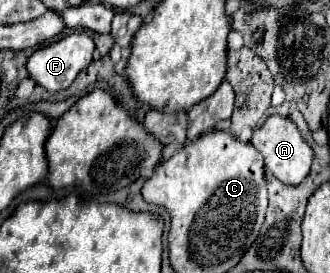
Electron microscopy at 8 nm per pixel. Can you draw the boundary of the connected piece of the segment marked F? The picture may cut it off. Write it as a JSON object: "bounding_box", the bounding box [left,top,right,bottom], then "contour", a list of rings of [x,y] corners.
{"bounding_box":[28,32,94,92],"contour":[[[78,32],[78,34],[68,34],[62,40],[48,44],[44,48],[38,48],[30,58],[28,58],[28,72],[30,78],[40,84],[42,88],[46,88],[48,92],[60,92],[64,88],[68,88],[74,78],[78,76],[78,72],[82,72],[90,62],[92,62],[92,52],[94,52],[94,40],[90,34],[86,32]]]}

